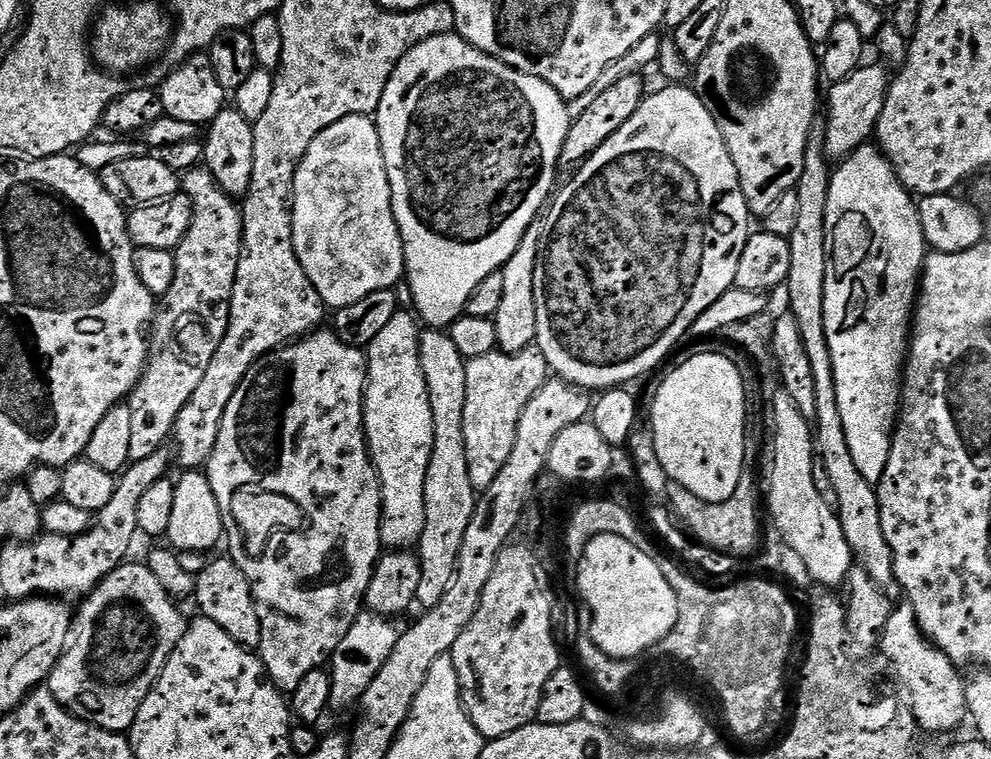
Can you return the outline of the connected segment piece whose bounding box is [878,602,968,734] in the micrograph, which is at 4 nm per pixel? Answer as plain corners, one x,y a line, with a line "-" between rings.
906,602
901,603
901,608
900,605
893,607
883,632
879,633
879,644
885,658
896,667
908,691
911,710
925,733
952,732
966,720
968,703
964,689
965,677
960,676
961,669
952,663
952,659
941,648
925,637
914,610

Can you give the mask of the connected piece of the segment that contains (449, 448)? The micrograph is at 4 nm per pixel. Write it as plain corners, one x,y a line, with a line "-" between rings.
424,330
420,334
420,357
434,414
434,450
426,474
426,526
418,545
422,582
416,595
419,607
427,610
439,602
456,573
458,550
466,538
466,526
476,509
477,489
472,487
466,466
466,442
462,434
462,414
466,410
466,361
458,354
451,335
444,330

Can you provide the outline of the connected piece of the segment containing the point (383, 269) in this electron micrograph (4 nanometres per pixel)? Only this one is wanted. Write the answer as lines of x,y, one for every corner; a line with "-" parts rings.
361,116
358,122
354,122
353,118
342,118
342,122
334,122
334,126
326,126
326,130
322,130
322,134
318,134
318,138
314,138
314,142
310,142
310,150
306,150
306,154
301,158
298,170
294,174
292,211
292,237
294,238
296,257
302,270
306,270
306,278
310,278
314,290
318,290
318,294
324,299
324,303
329,309
339,310
354,306
355,303
362,301
367,295
374,294
375,291
395,289
396,283
399,280
401,283
405,279
404,243
400,237
398,222
394,218
386,162
382,158
382,146
378,138
376,121
372,116

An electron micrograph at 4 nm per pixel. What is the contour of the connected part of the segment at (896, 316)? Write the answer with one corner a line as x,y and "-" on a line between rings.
875,143
863,144
861,148
845,156
833,171
830,198
826,198
826,254
828,255
826,258
826,342
830,346
830,362
834,362
838,410
842,414
842,427
846,429
846,443
850,445
850,455
853,456
854,463
858,465
862,478
866,478
866,482
875,486
880,483
882,474
886,474
886,462
890,462
892,433
896,431
896,421
900,415
902,377
906,367
906,357
910,351
910,329
914,324
914,309
926,259
926,245
920,225
920,209
917,201
913,193
902,186
902,182
896,176
896,171
892,168
892,163

